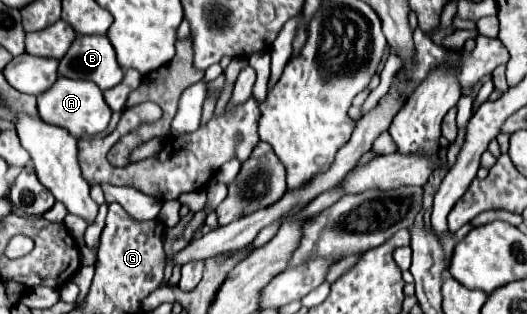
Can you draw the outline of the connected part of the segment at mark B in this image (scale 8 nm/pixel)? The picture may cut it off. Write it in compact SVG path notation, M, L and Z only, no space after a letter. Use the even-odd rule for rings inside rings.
M77 36L61 58L59 74L95 82L101 90L109 90L123 78L115 50L107 36Z

